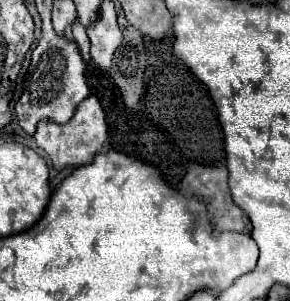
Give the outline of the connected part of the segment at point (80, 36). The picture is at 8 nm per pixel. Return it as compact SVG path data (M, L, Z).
M77 21L73 23L73 39L75 39L77 47L79 47L81 57L83 57L83 59L91 59L91 55L89 55L89 37L87 37L85 29L83 29Z

